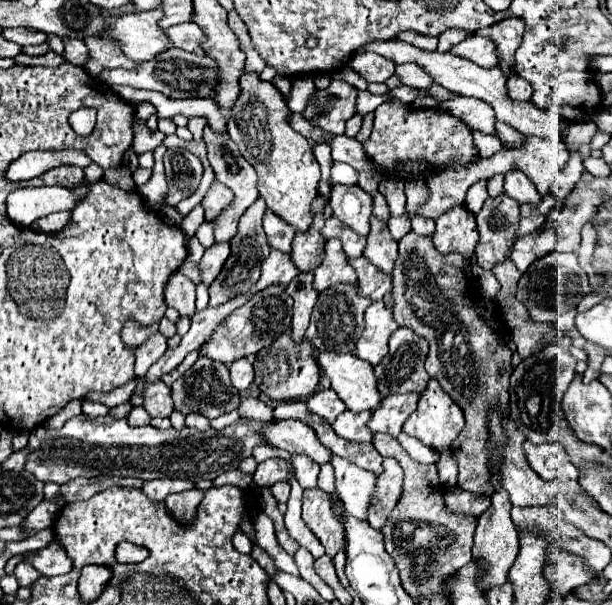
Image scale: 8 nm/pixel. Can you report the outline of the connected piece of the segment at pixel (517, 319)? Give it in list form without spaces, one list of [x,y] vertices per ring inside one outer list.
[[[506,261],[492,269],[492,273],[500,281],[500,291],[496,297],[498,309],[510,329],[510,335],[518,347],[520,357],[530,357],[542,351],[546,345],[556,341],[556,327],[552,323],[534,323],[526,305],[516,299],[516,283],[522,273],[514,267],[514,263]]]

